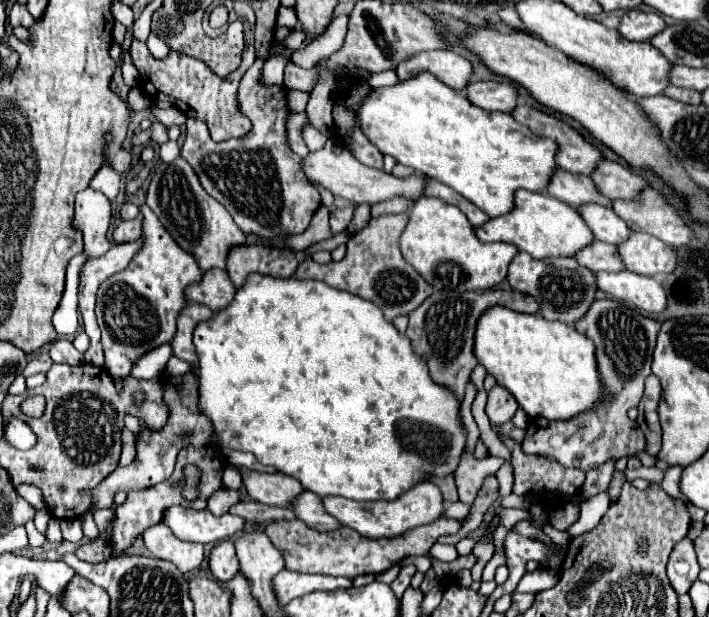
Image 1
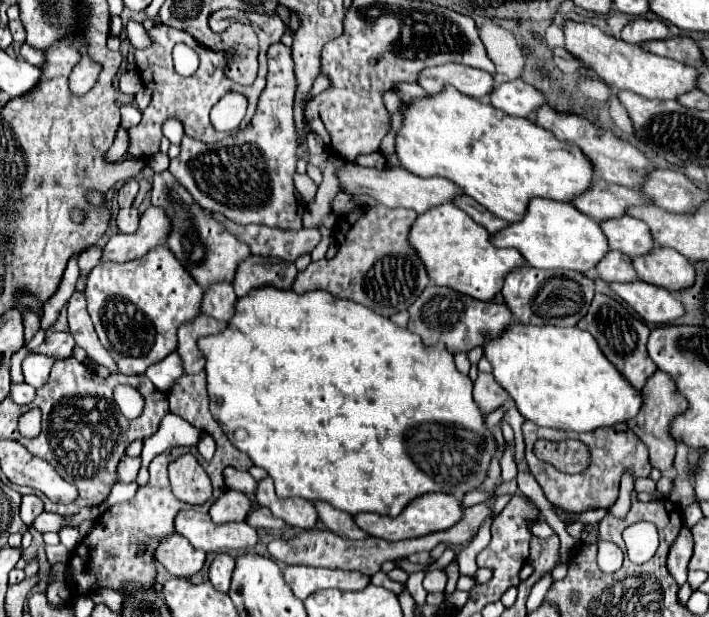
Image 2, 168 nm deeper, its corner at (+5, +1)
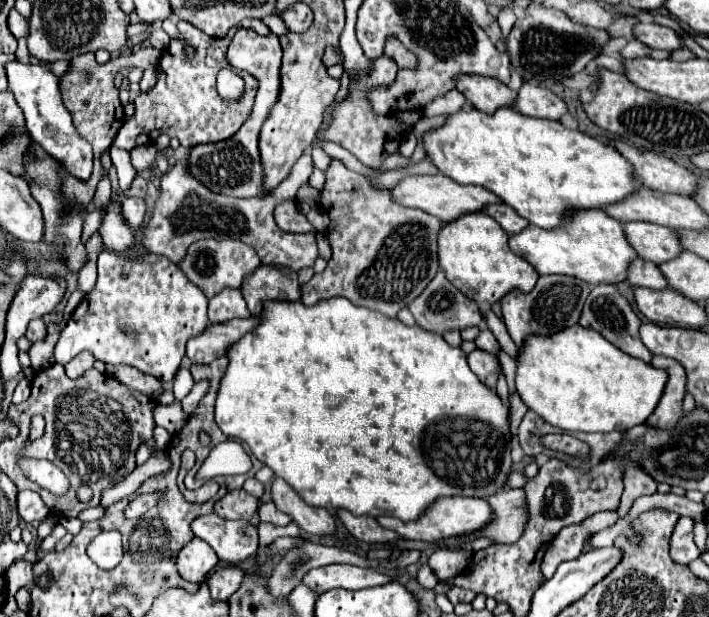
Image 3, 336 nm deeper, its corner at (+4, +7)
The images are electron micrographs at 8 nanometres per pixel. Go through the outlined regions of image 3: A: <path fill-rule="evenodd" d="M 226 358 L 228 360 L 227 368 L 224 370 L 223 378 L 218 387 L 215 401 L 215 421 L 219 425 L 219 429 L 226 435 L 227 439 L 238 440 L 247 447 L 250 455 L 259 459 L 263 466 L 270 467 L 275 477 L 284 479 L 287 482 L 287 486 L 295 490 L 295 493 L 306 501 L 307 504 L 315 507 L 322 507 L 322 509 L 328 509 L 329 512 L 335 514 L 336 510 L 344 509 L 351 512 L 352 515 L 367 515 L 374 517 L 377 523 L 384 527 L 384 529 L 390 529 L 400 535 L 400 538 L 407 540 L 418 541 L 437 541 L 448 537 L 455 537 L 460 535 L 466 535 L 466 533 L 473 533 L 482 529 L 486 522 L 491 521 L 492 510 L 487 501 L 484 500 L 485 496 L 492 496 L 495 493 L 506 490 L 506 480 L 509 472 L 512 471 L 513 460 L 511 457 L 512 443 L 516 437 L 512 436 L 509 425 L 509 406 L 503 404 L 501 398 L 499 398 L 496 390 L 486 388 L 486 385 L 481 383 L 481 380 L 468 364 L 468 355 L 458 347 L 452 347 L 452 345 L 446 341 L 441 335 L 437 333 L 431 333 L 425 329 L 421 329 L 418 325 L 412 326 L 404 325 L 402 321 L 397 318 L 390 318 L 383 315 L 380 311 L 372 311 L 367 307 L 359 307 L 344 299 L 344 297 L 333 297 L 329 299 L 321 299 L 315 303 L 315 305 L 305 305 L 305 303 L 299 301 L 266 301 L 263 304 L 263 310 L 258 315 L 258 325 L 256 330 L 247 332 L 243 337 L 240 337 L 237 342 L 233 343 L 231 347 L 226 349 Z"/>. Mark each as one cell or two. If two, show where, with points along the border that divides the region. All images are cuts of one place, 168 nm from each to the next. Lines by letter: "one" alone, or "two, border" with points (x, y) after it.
A: two, border (483, 498), (461, 494), (439, 496), (412, 520), (403, 521), (384, 514), (375, 517)

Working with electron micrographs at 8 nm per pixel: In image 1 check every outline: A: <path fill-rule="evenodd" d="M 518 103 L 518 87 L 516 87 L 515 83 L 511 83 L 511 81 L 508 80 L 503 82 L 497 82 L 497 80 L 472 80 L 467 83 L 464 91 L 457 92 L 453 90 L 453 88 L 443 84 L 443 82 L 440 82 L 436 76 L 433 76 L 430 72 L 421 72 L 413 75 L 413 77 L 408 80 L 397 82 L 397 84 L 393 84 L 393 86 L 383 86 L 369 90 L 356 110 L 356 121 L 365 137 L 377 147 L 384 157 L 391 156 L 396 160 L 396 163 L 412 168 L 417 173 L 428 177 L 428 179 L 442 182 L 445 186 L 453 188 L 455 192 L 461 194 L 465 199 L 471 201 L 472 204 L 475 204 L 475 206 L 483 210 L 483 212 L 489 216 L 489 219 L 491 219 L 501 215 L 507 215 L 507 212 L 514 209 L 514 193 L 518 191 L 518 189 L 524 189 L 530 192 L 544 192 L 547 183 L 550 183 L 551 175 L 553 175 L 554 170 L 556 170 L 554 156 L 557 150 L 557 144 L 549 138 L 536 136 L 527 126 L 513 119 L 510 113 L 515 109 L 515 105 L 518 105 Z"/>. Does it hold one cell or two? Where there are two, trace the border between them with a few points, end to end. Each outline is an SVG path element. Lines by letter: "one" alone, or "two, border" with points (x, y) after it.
A: two, border (464, 91), (463, 94), (475, 105), (489, 110), (509, 113)

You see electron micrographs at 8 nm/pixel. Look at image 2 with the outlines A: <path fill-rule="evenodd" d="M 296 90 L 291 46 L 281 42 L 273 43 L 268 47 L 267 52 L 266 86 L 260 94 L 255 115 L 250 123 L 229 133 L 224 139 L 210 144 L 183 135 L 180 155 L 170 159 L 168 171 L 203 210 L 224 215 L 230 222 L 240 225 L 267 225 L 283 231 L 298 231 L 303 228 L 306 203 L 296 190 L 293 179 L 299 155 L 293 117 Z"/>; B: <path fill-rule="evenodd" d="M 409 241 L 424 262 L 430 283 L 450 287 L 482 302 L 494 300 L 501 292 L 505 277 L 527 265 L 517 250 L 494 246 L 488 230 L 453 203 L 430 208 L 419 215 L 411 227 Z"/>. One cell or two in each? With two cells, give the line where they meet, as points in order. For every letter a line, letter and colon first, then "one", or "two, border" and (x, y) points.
A: one
B: one

